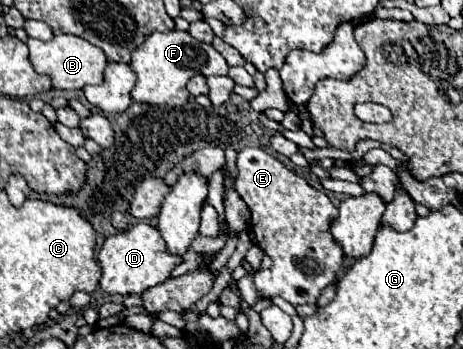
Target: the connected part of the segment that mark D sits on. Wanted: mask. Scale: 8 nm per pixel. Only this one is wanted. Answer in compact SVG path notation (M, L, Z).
M136 223L128 231L108 237L98 253L98 263L102 269L100 287L110 295L140 295L144 289L164 283L172 277L172 271L182 263L182 255L172 255L166 251L166 241L158 227L148 223Z

